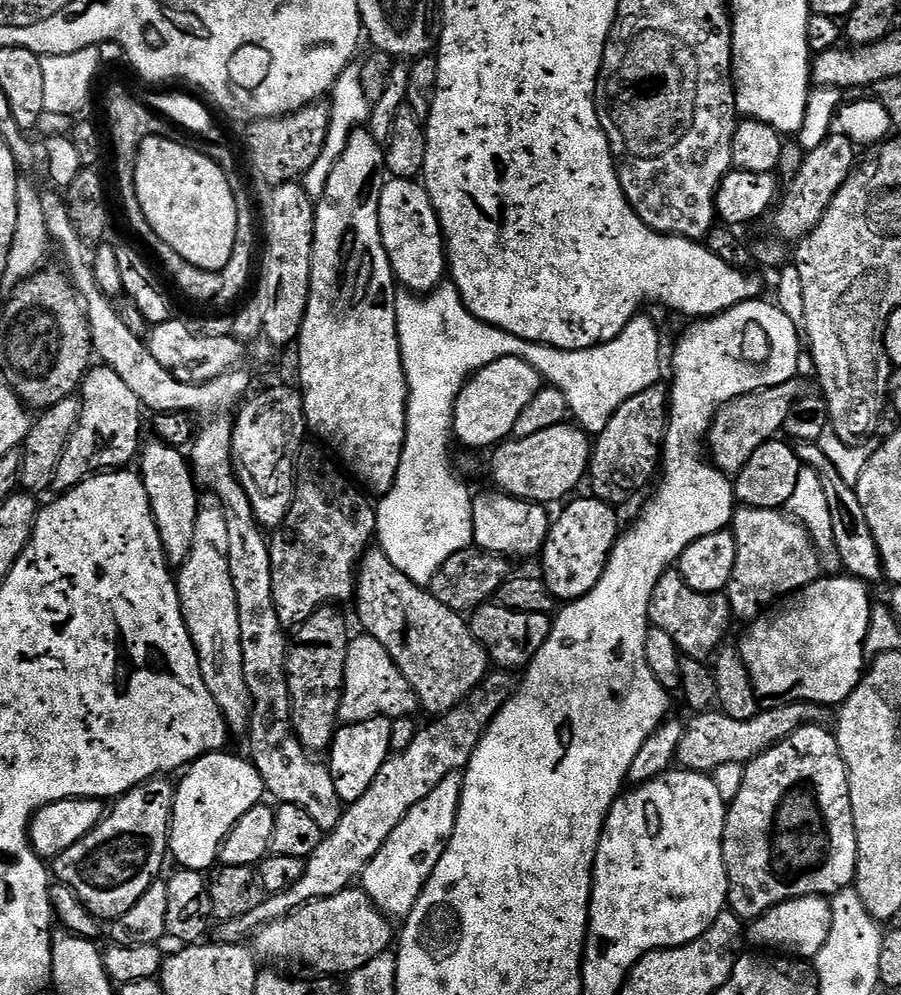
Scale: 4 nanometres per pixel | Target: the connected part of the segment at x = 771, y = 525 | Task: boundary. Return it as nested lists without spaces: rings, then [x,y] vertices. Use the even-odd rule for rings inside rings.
[[[737,507],[730,531],[738,542],[738,559],[734,562],[734,574],[726,595],[737,621],[758,620],[777,602],[821,579],[820,549],[813,542],[812,535],[783,511]]]

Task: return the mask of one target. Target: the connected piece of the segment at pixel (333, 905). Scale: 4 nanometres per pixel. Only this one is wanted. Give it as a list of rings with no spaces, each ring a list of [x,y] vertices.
[[[353,886],[330,898],[312,900],[278,922],[270,922],[250,940],[257,961],[272,966],[297,964],[309,968],[320,978],[344,978],[366,966],[370,958],[389,951],[394,944],[393,921],[385,916],[376,903],[364,893],[363,887]]]

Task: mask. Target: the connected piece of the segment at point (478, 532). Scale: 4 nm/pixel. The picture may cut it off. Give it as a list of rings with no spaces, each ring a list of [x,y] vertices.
[[[491,490],[473,497],[472,537],[473,543],[481,551],[498,553],[506,558],[512,556],[532,556],[543,549],[551,528],[551,517],[547,507],[532,501],[506,495],[499,490]]]

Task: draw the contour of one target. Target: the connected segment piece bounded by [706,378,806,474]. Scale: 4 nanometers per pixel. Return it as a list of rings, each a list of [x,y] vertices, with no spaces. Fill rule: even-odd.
[[[793,378],[784,384],[764,388],[761,392],[751,392],[730,401],[725,408],[720,409],[706,437],[707,451],[708,448],[712,451],[711,463],[721,472],[740,472],[746,462],[750,462],[750,454],[754,454],[754,450],[758,450],[758,446],[762,446],[767,440],[773,439],[783,424],[789,423],[796,403],[803,400],[805,395],[803,382],[800,378]]]

